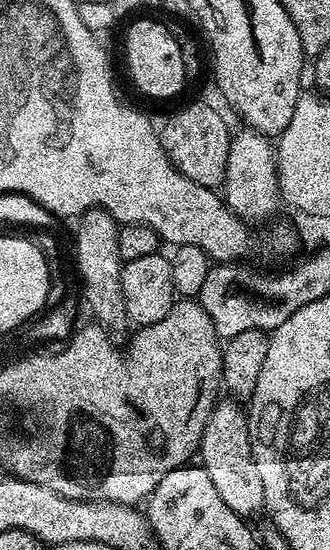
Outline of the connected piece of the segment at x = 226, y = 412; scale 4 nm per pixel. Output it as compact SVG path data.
M221 400L214 405L201 437L199 462L205 467L207 476L211 476L215 489L219 491L219 496L223 496L231 512L249 520L252 514L260 515L264 511L263 480L259 480L259 468L251 452L249 419L246 411L236 401Z

